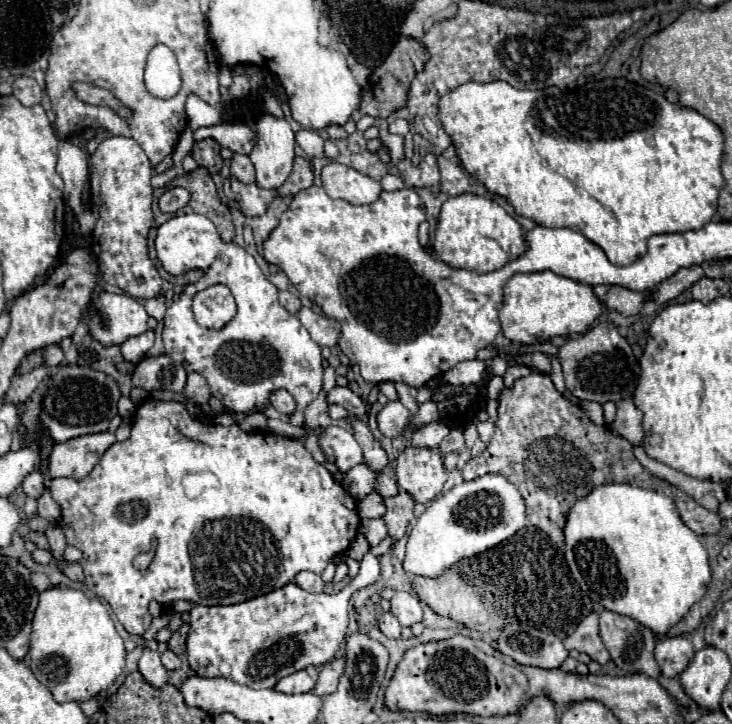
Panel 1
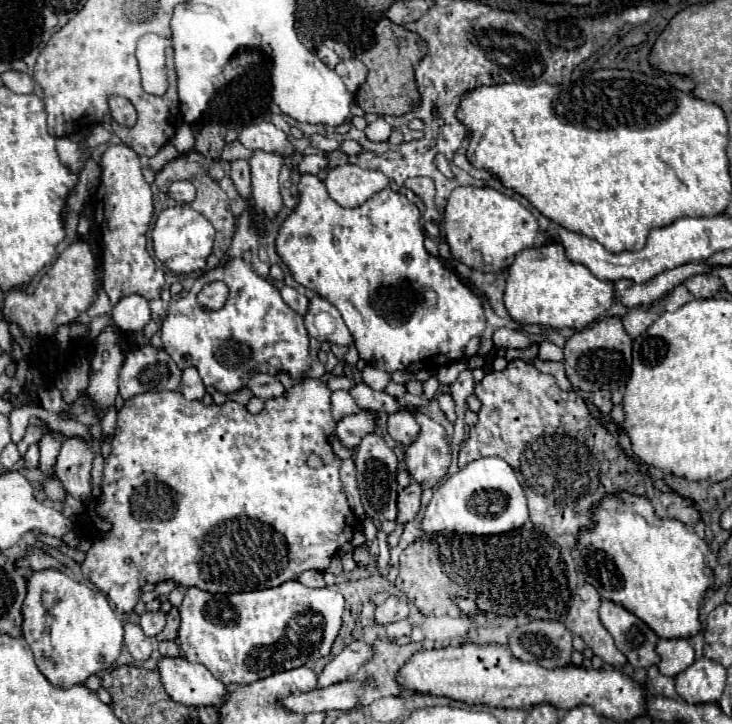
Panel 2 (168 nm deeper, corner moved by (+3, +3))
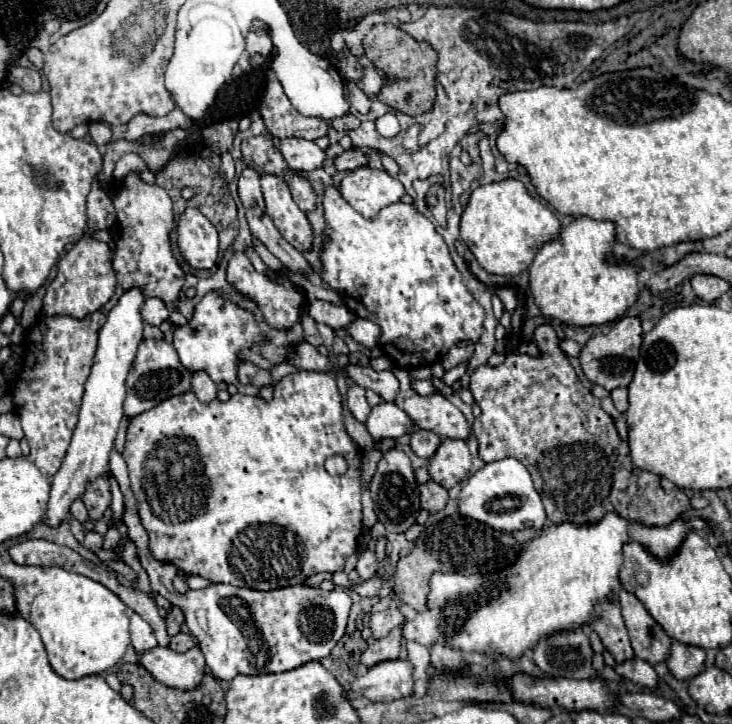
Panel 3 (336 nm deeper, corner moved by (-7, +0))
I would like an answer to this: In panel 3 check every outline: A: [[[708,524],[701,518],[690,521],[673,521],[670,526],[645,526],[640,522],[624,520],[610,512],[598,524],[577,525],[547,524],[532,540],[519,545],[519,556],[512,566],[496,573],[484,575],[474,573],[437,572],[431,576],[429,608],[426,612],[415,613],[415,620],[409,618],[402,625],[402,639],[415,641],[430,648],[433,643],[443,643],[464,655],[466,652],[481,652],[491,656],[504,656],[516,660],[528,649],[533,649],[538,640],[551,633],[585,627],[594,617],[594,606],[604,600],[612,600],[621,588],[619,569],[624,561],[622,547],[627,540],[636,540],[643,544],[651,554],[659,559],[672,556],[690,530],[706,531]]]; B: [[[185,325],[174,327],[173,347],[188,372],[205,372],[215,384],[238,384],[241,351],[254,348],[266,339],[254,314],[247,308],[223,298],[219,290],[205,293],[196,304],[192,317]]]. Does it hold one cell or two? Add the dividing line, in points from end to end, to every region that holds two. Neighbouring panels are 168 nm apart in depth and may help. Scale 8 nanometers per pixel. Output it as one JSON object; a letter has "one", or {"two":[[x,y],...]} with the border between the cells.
{"A":"one","B":"one"}

